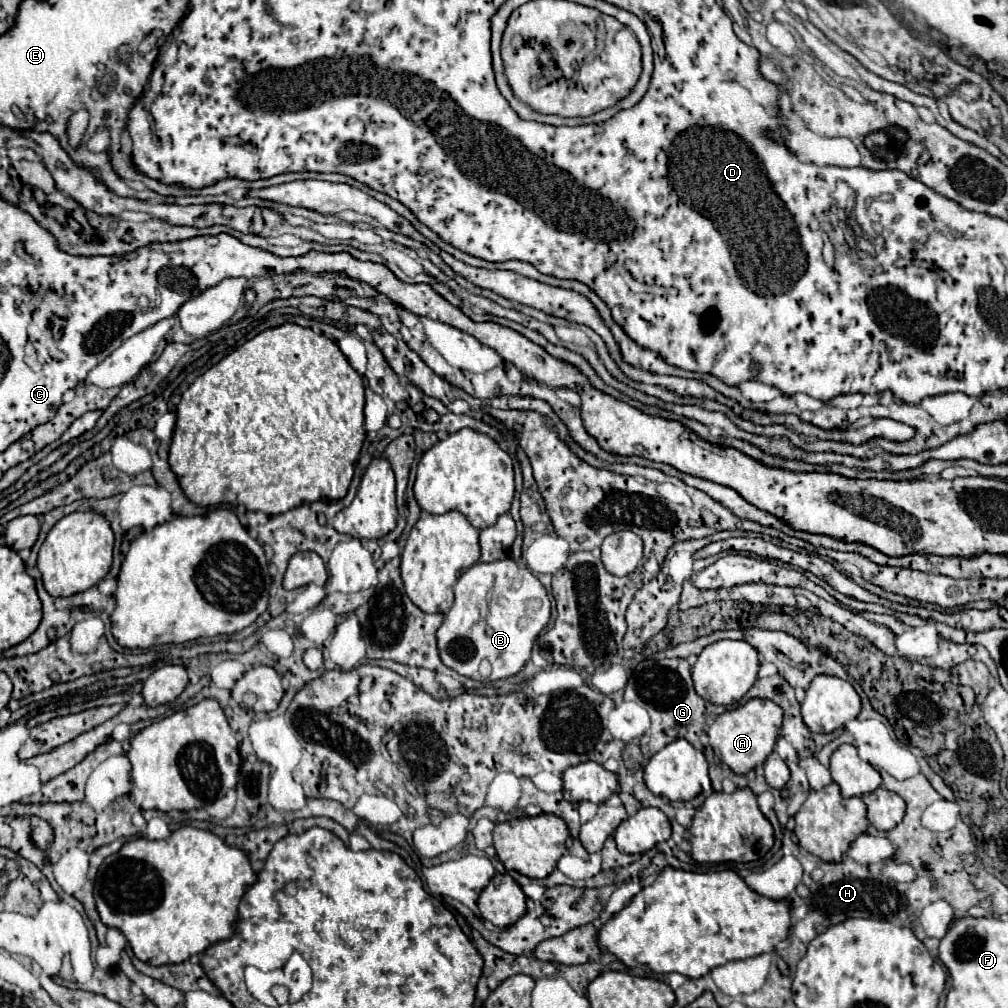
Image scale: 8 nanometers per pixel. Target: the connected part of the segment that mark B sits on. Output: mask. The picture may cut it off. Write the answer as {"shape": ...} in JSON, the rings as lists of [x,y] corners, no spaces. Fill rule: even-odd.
{"shape":[[[512,558],[496,562],[478,562],[458,578],[458,582],[454,584],[454,594],[456,594],[454,606],[446,612],[446,618],[436,632],[442,662],[448,668],[456,670],[458,674],[464,674],[480,682],[486,680],[480,678],[478,672],[482,660],[488,660],[492,664],[492,674],[488,676],[488,680],[498,680],[520,672],[524,664],[530,660],[534,640],[550,620],[550,600],[540,580],[528,568],[518,566]]]}

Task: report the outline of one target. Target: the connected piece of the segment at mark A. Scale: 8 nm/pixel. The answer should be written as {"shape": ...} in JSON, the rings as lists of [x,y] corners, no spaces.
{"shape":[[[748,700],[742,706],[736,706],[734,710],[728,710],[720,714],[714,724],[708,728],[710,746],[714,754],[736,774],[746,774],[748,770],[760,766],[768,754],[774,750],[778,730],[782,724],[782,708],[774,704],[772,700]]]}

